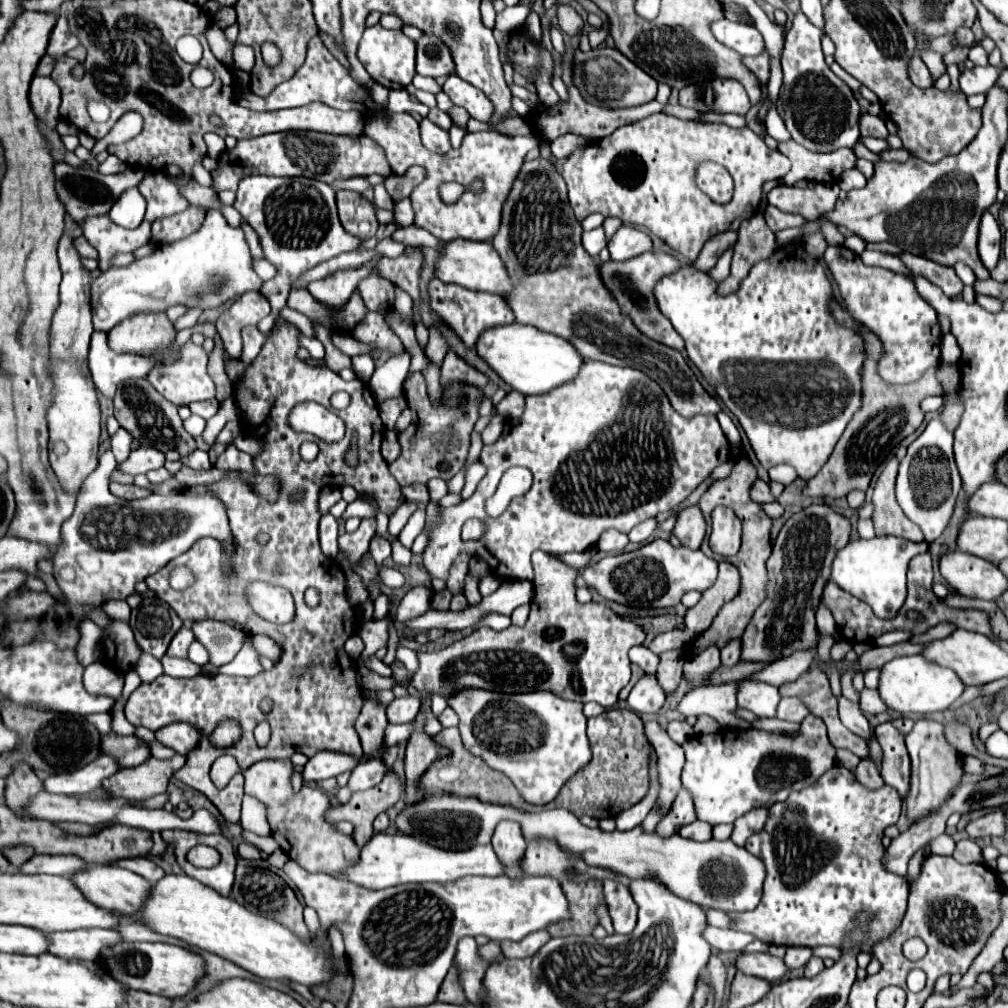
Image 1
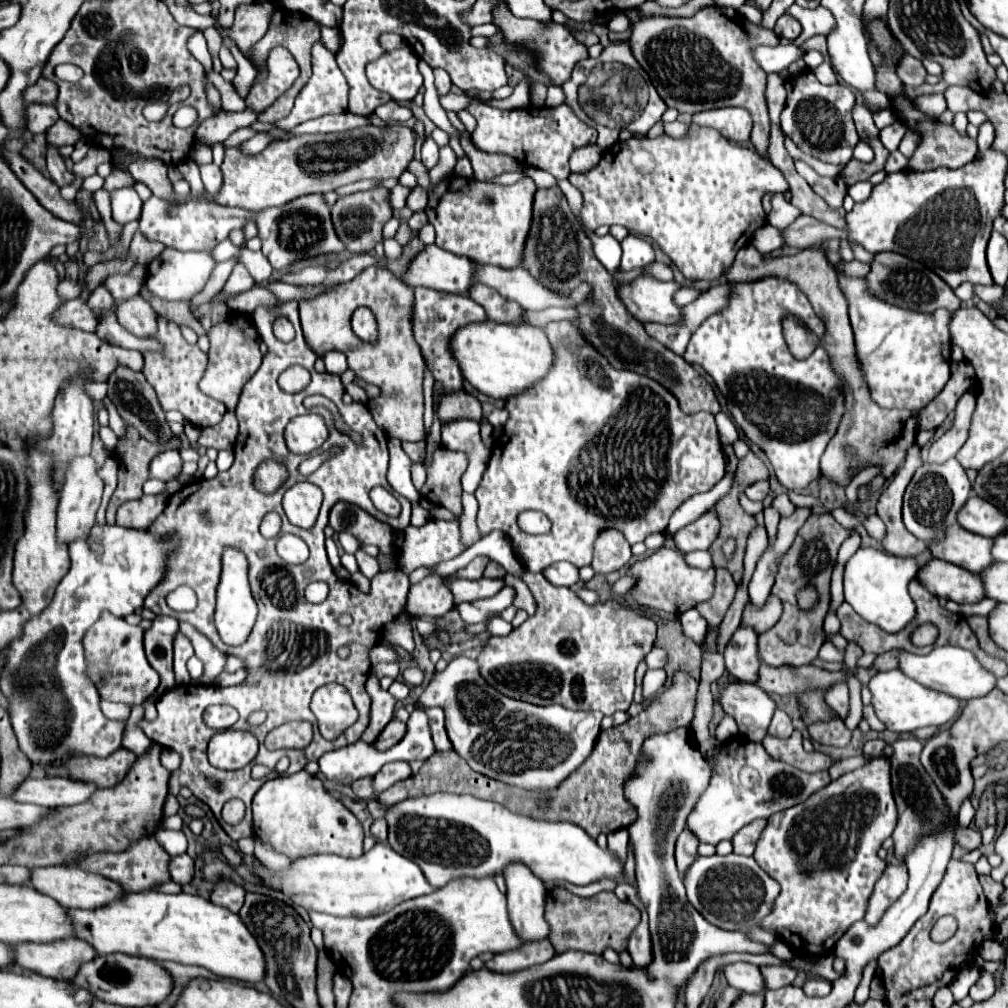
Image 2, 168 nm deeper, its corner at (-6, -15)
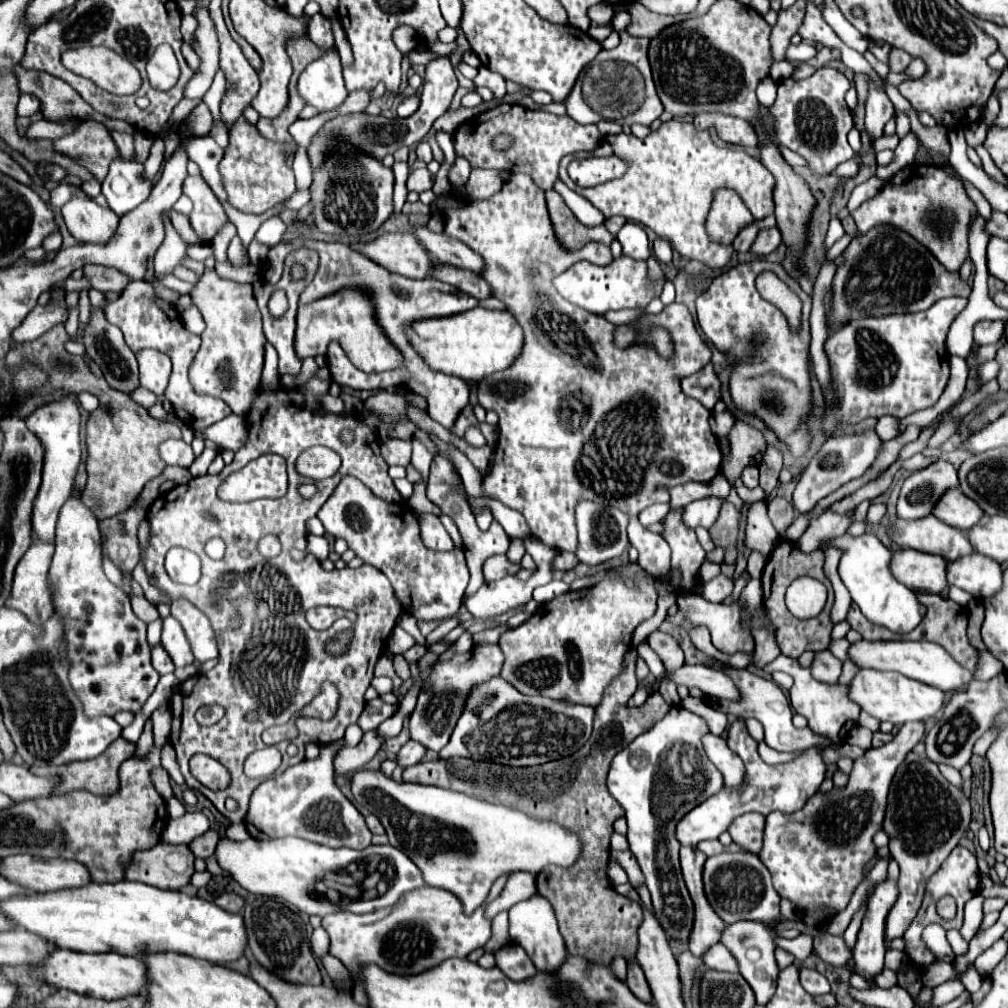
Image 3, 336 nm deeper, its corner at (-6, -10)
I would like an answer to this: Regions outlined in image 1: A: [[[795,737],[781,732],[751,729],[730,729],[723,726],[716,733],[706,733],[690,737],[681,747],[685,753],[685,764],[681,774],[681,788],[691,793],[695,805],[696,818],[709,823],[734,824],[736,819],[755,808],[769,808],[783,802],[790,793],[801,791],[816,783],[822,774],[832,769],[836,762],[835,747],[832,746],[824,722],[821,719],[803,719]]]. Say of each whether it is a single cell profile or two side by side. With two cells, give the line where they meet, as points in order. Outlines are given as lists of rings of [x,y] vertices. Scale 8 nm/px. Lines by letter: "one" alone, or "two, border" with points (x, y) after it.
A: one

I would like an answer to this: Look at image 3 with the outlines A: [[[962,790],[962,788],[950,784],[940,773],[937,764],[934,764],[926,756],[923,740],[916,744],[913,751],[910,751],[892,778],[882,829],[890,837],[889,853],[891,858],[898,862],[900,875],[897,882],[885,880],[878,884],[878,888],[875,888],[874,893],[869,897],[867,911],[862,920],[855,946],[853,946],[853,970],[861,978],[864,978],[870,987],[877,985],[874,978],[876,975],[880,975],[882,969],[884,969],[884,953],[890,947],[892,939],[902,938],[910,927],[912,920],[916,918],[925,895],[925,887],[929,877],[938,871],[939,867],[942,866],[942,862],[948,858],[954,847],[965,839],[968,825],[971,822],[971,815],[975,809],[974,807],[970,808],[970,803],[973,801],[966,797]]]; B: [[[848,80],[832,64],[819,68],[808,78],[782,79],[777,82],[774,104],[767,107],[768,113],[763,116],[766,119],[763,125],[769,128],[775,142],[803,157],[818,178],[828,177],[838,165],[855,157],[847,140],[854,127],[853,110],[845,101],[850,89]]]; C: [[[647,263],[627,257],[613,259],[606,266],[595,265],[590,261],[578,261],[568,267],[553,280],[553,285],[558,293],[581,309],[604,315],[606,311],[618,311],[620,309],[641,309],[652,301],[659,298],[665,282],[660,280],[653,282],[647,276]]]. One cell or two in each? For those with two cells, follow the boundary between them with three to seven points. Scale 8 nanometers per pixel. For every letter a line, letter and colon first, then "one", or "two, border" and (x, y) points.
A: two, border (897, 882), (897, 897), (885, 916), (883, 928), (884, 945), (887, 948)
B: one
C: one

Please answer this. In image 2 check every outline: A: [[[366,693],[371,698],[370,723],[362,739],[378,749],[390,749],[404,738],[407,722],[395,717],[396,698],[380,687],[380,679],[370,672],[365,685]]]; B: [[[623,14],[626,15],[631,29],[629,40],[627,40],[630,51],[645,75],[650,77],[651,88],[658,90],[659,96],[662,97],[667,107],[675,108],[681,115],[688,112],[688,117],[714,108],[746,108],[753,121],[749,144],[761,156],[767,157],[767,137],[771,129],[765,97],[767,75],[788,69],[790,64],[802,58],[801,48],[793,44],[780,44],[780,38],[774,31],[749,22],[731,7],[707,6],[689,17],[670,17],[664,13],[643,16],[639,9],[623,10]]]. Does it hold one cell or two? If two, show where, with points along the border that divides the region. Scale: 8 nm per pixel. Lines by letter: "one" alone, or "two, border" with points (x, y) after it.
A: two, border (394, 717), (381, 730), (375, 744)
B: two, border (778, 43), (775, 45), (755, 44), (750, 49), (750, 56), (754, 62), (767, 74)

